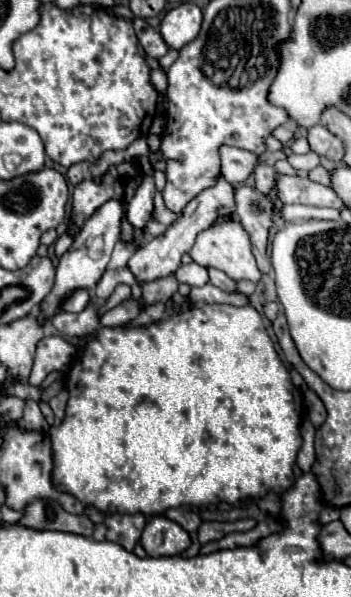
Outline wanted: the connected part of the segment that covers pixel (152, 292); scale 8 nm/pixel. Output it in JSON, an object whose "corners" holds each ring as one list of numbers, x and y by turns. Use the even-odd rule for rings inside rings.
{"corners":[[167,275,167,277,161,277,161,279,155,279,155,281,149,281,149,283,143,283,143,303,145,307,151,305,151,303,165,303,171,299,171,295,177,291,177,279,175,275]]}

